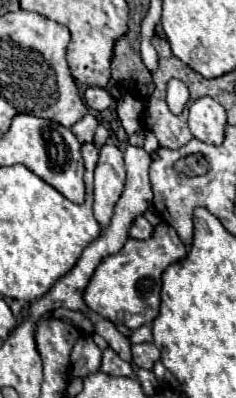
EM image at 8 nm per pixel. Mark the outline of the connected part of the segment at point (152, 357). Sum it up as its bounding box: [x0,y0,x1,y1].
[132,344,160,370]

